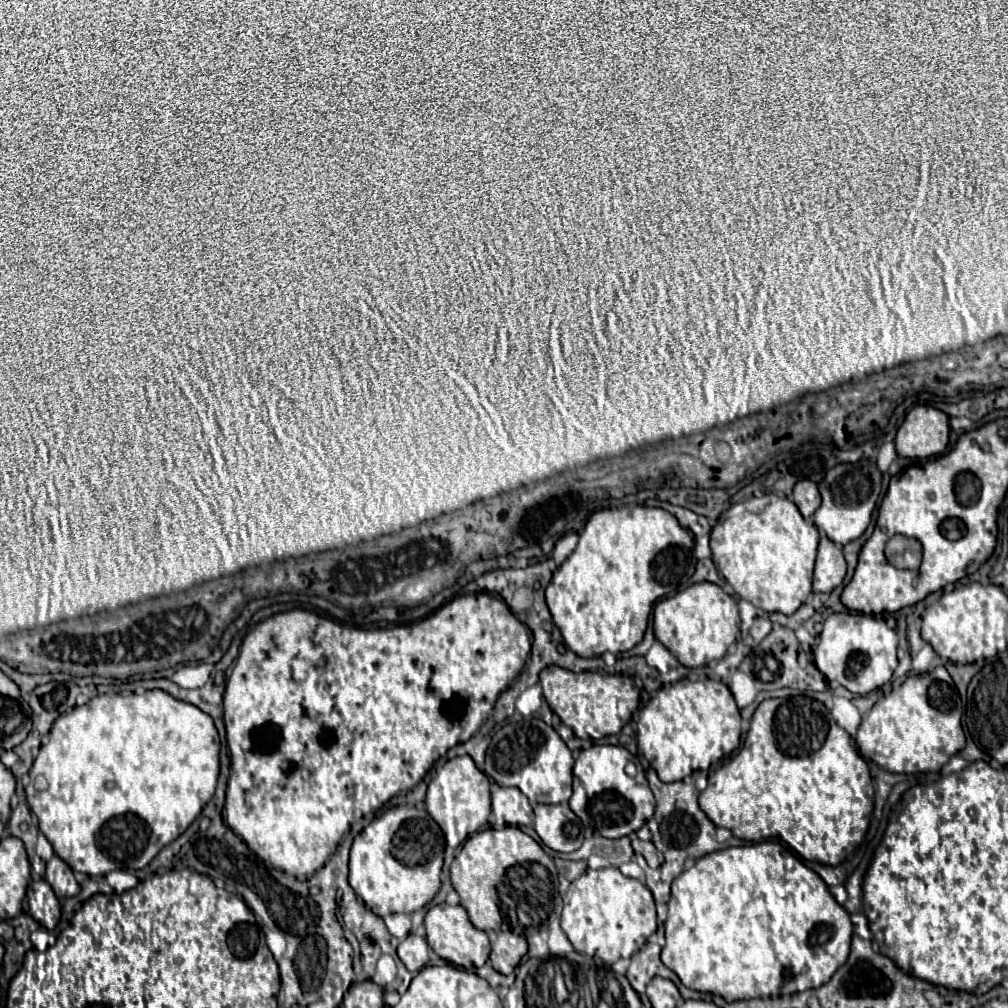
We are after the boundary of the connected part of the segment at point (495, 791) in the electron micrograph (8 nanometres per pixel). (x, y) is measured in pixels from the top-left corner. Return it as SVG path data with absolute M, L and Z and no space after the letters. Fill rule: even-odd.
M491 783L491 809L497 825L533 825L529 799L517 787Z

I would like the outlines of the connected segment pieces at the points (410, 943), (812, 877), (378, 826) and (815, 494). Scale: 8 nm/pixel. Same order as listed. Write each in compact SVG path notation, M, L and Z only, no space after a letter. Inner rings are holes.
M409 935L399 945L397 953L399 953L399 959L405 963L405 967L411 973L421 971L429 961L429 945L427 945L425 937L419 937L419 935Z
M761 841L751 843L751 845L741 845L741 847L727 847L723 851L713 851L705 857L699 857L695 865L687 871L683 871L671 885L671 899L667 903L668 916L665 921L665 937L667 943L663 947L663 963L675 971L681 979L681 983L689 989L695 991L705 991L705 993L715 993L725 997L727 1001L733 999L755 999L755 997L779 997L779 995L793 995L799 991L807 989L817 989L833 977L833 973L847 961L849 955L849 943L853 935L853 923L849 919L849 913L835 901L835 897L829 893L829 887L825 881L805 867L789 849L785 849L781 843L773 841Z
M397 805L373 819L353 841L349 883L379 917L423 909L441 887L445 837L425 809Z
M809 479L799 481L799 483L795 485L795 489L793 489L793 501L795 501L795 505L799 507L801 515L803 515L805 519L809 519L809 517L815 513L815 509L821 505L821 495L819 495L817 483L813 483L813 481L809 481Z

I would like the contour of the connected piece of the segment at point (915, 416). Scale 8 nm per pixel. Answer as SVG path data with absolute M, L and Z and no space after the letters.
M927 405L913 407L897 431L895 445L901 457L925 459L945 451L949 443L949 417Z

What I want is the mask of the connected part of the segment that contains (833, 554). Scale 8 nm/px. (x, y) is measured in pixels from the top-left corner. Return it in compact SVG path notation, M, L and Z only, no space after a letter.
M821 537L815 561L815 577L813 591L815 593L831 593L845 579L845 559L839 545L829 541L829 537Z

